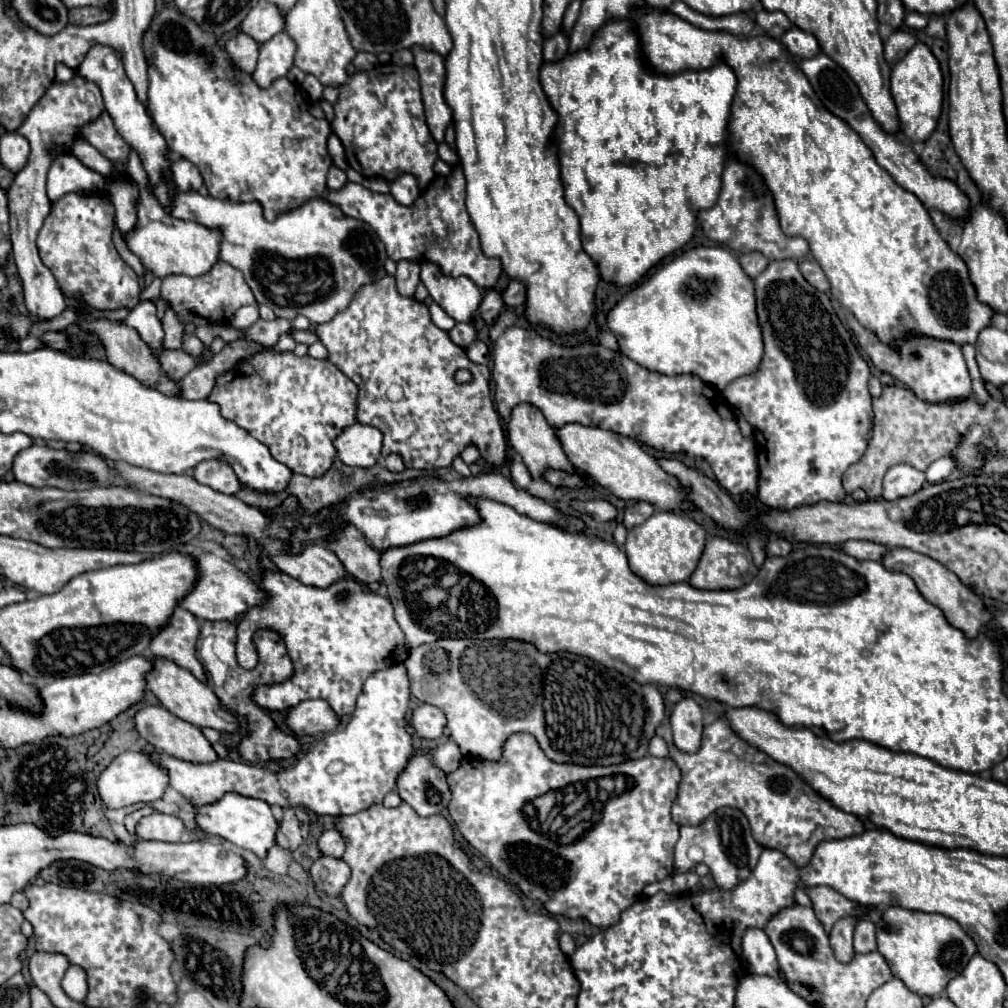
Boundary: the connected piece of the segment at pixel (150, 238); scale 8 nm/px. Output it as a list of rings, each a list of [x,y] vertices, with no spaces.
[[[130,151],[126,171],[138,183],[142,199],[138,207],[138,223],[124,239],[128,249],[136,253],[144,267],[150,269],[156,277],[164,279],[168,275],[206,275],[220,261],[220,251],[216,251],[216,247],[220,247],[220,235],[216,235],[216,231],[208,231],[208,227],[200,227],[200,223],[184,223],[182,219],[172,219],[150,195],[144,167],[140,167],[140,155],[136,155],[136,151]]]

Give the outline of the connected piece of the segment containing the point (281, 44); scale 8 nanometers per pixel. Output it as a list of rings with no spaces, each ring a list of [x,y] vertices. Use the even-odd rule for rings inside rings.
[[[286,31],[274,35],[270,41],[260,45],[258,65],[256,65],[256,71],[252,73],[252,79],[256,81],[256,85],[266,89],[272,85],[272,81],[276,81],[278,77],[284,77],[294,63],[294,51],[296,51],[296,45]]]

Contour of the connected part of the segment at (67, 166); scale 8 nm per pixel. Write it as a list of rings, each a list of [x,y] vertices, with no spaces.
[[[60,153],[48,169],[48,197],[60,199],[66,193],[104,193],[106,179],[84,167],[74,155]]]

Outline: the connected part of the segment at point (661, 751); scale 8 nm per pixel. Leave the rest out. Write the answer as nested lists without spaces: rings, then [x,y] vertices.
[[[654,735],[650,739],[650,749],[648,749],[654,757],[666,757],[668,755],[668,747],[666,747],[666,741],[660,737],[660,735]]]

